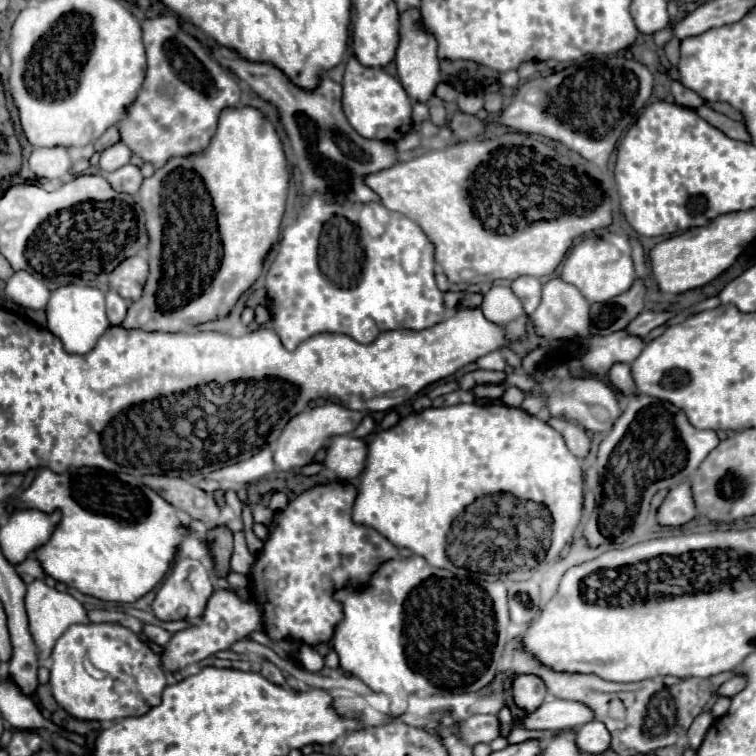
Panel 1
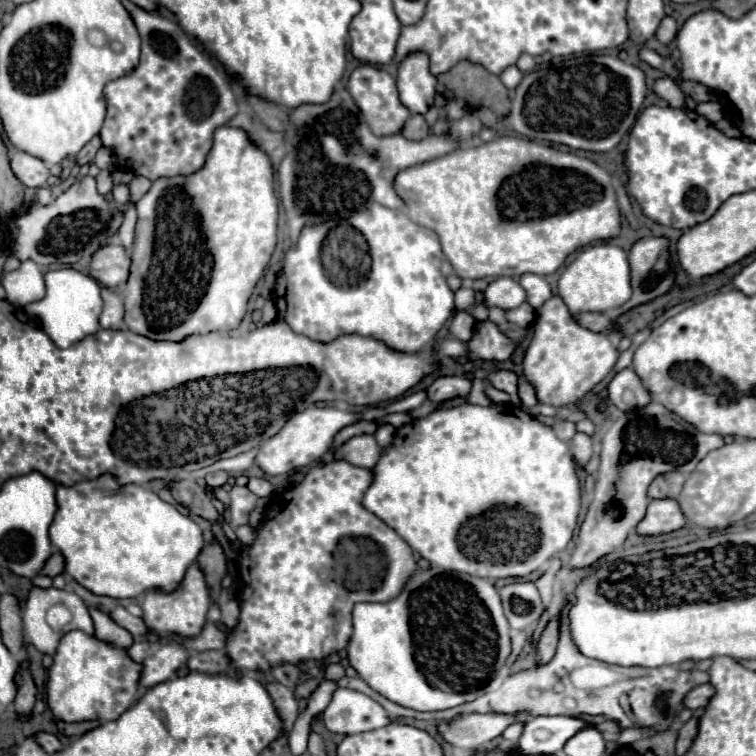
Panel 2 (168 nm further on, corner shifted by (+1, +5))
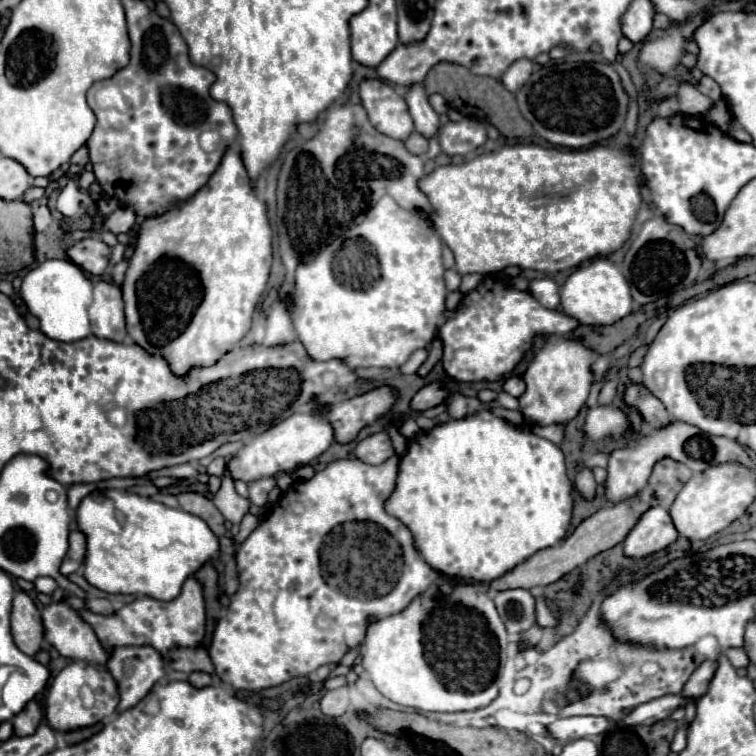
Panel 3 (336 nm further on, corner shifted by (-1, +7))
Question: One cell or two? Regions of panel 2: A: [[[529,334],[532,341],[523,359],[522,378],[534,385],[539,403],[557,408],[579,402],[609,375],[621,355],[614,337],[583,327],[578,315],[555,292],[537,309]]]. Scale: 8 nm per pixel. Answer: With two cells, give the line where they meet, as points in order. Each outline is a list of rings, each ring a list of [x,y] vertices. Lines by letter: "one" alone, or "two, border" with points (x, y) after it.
A: one

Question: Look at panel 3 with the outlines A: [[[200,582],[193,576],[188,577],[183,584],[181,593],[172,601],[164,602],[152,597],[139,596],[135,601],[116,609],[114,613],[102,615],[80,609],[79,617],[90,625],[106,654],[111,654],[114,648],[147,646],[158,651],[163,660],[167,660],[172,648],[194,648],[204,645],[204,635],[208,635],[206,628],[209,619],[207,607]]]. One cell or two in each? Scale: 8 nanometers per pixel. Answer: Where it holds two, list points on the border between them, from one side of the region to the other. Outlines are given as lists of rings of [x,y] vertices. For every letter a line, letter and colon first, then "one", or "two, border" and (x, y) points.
A: one

